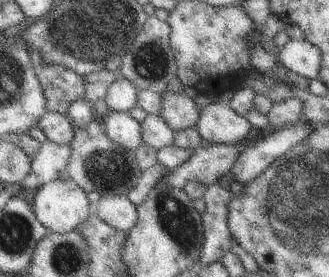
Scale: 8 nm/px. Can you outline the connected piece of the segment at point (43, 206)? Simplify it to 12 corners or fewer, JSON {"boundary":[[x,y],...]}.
{"boundary":[[72,178],[43,185],[30,203],[51,232],[75,230],[95,209]]}

